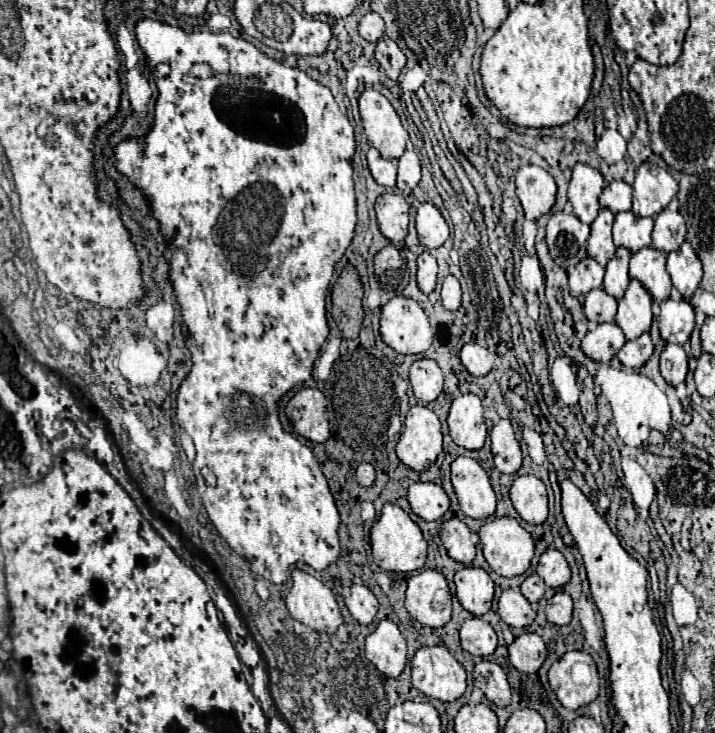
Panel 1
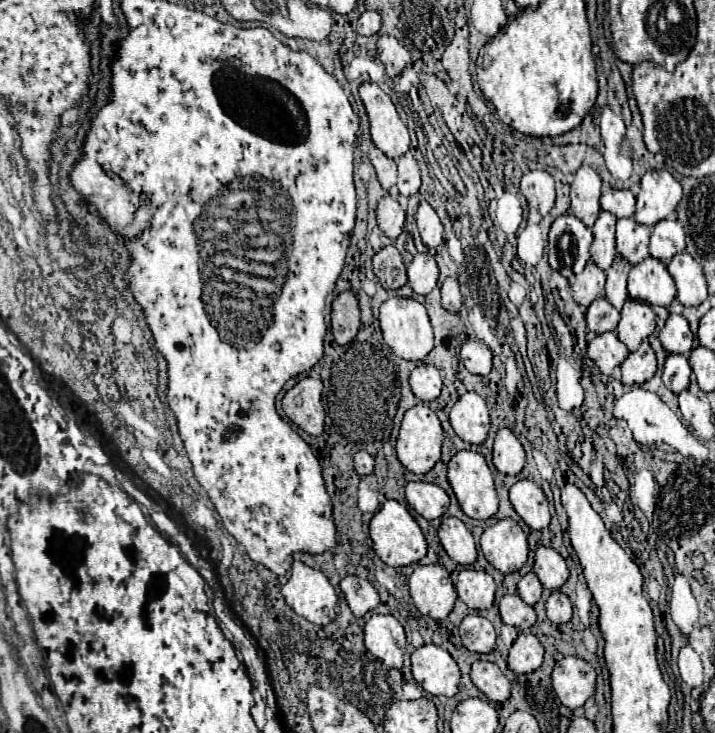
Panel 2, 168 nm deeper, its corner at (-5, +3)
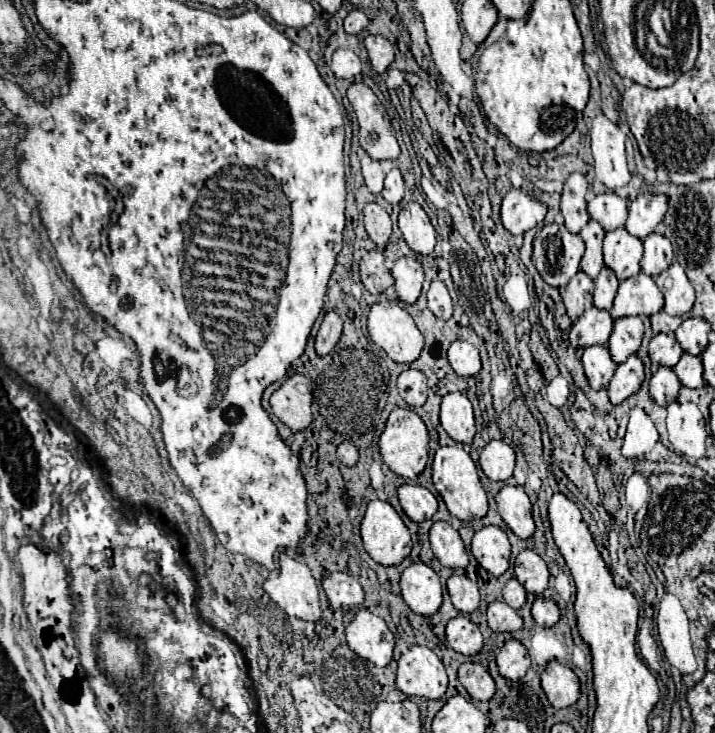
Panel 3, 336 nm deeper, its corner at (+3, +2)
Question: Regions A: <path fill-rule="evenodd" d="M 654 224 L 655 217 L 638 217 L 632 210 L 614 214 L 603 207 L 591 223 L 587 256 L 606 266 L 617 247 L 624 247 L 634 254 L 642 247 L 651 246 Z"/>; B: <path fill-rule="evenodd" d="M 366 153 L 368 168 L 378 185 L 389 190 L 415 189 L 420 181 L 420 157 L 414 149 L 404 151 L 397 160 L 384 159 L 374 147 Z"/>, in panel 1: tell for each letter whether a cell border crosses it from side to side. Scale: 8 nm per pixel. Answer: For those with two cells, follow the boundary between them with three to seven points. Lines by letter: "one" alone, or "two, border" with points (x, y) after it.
A: two, border (615, 214), (612, 223), (612, 240), (616, 247)
B: two, border (397, 160), (396, 175), (396, 189)

